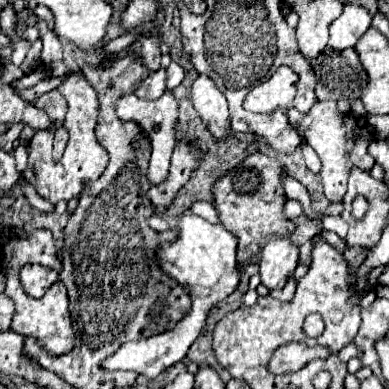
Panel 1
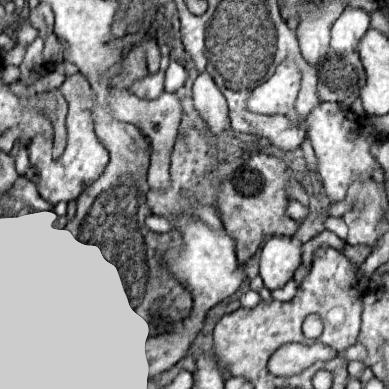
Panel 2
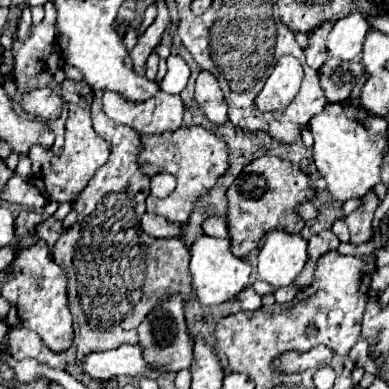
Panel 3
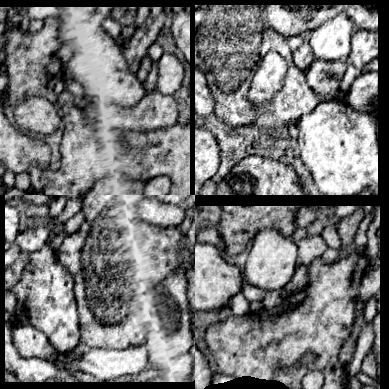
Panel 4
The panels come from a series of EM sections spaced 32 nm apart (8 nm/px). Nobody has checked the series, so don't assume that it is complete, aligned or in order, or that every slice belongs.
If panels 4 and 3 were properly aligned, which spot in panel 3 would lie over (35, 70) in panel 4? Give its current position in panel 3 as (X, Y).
(38, 57)

